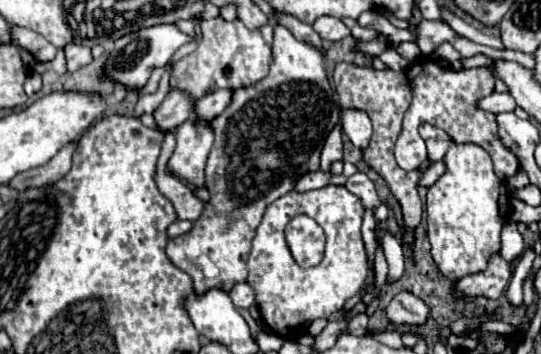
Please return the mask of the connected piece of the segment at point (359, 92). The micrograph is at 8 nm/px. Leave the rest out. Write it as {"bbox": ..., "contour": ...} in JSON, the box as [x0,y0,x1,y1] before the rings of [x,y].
{"bbox":[333,63,421,245],"contour":[[[339,63],[333,73],[335,89],[339,93],[341,109],[359,109],[365,111],[373,123],[373,137],[369,147],[363,151],[363,161],[377,171],[389,185],[391,193],[403,207],[403,243],[411,245],[415,239],[415,229],[421,221],[421,199],[417,195],[417,181],[421,171],[405,171],[395,163],[393,147],[397,135],[401,131],[401,119],[411,103],[411,85],[405,73],[397,73],[393,69],[377,71],[373,67],[357,67],[353,63]]]}

